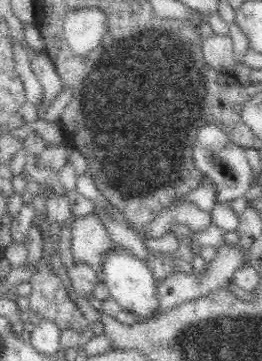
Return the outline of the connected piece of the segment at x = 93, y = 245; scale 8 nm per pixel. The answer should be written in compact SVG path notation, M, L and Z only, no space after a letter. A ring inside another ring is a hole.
M92 213L75 218L72 225L72 246L74 263L88 263L92 269L100 271L103 256L112 247L122 247L114 243L97 216Z

